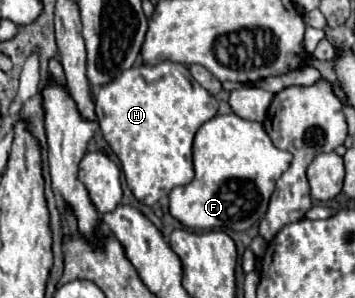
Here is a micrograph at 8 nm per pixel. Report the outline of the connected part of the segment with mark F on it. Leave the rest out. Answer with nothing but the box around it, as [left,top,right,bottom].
[169,114,291,230]

